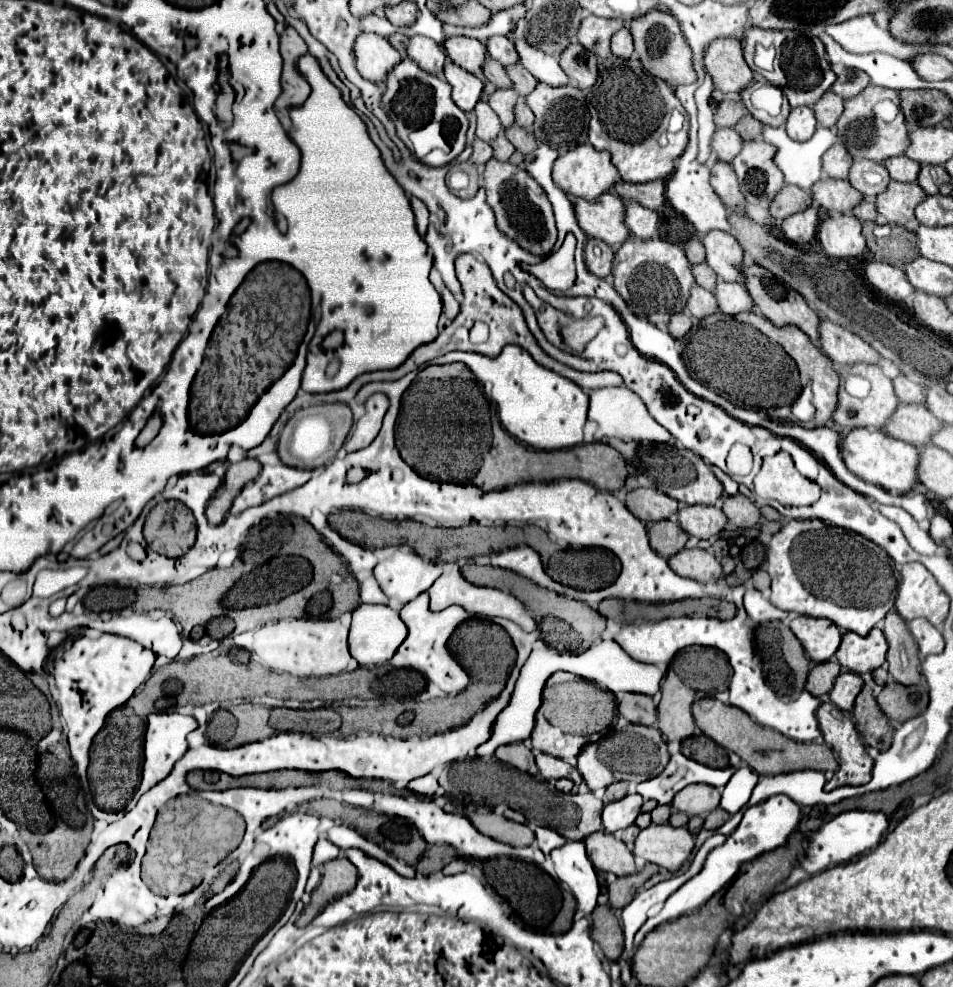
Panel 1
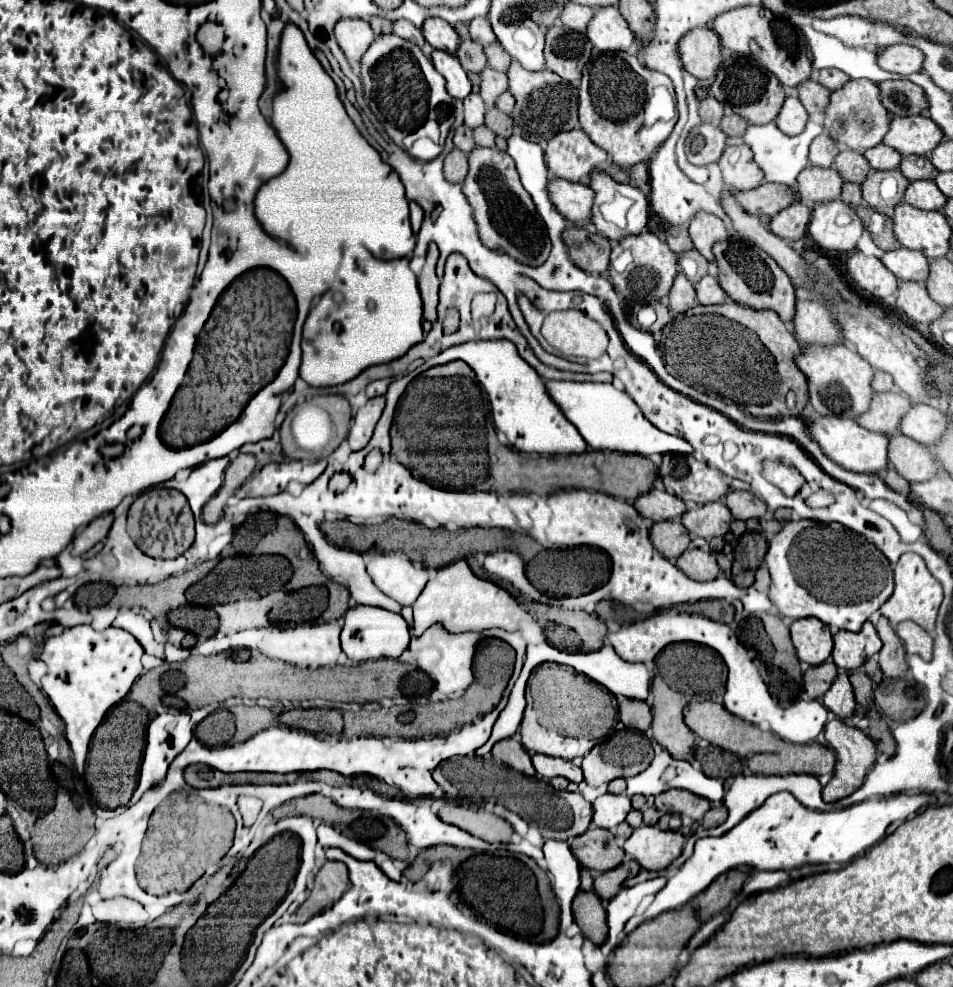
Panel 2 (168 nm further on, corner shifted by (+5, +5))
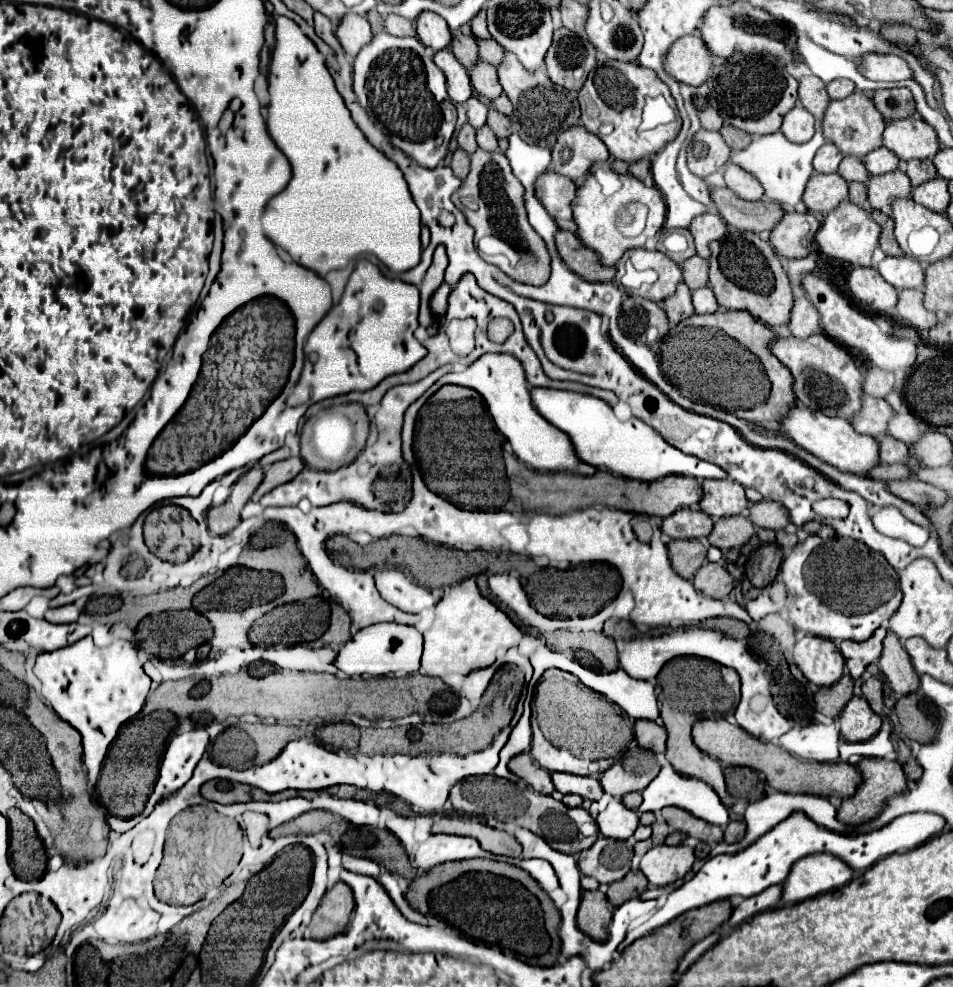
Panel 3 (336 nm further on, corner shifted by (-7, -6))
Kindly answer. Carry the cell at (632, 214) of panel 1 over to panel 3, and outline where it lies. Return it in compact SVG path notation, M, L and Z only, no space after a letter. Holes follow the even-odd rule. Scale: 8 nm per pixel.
M604 164L600 166L600 182L594 178L594 172L588 172L576 190L576 200L572 202L574 222L578 226L576 236L586 248L600 254L600 264L614 266L626 250L644 248L662 230L666 204L656 186L646 186L632 174L616 174L612 168L604 168Z

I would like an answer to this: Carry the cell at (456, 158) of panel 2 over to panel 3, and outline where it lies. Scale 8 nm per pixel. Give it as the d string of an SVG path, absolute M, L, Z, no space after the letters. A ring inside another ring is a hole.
M458 148L458 150L452 154L452 164L450 164L450 168L452 168L452 172L454 172L456 178L464 180L466 174L468 174L468 170L470 170L470 156L468 156L468 152L464 152L462 148Z

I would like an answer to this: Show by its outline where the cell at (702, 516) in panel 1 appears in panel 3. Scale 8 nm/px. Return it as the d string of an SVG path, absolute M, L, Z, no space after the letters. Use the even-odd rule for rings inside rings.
M730 516L720 518L714 524L712 534L708 536L710 544L720 550L740 548L754 536L754 524L746 516Z

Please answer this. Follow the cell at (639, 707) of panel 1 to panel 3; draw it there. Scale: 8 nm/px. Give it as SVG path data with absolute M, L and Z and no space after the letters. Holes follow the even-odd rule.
M638 720L634 724L634 734L636 734L636 740L642 748L648 748L652 752L666 750L666 730L662 726L658 726L656 722Z

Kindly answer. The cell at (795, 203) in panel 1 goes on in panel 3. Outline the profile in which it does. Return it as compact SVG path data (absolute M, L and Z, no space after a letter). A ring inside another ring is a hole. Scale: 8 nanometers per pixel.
M710 188L710 198L718 208L718 214L726 224L742 232L762 232L772 230L776 222L784 216L782 208L774 202L744 202L728 188Z

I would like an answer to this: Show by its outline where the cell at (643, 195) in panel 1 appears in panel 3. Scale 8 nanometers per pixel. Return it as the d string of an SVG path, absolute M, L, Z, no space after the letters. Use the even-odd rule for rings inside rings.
M644 158L644 160L638 160L638 164L630 164L628 168L630 174L634 174L636 178L648 182L650 180L650 158Z

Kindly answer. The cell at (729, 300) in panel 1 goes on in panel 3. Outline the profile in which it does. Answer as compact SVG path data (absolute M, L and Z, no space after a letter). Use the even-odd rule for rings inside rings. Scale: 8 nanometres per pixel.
M708 286L698 288L698 290L692 292L692 306L694 306L696 314L712 314L712 312L716 312L720 308Z

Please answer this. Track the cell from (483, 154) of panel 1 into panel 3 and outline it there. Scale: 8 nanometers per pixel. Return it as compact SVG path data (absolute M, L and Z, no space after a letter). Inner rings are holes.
M464 124L464 126L460 128L456 140L458 140L458 146L460 146L462 150L466 150L468 154L472 154L472 152L478 148L478 144L476 144L476 130L474 130L470 124Z

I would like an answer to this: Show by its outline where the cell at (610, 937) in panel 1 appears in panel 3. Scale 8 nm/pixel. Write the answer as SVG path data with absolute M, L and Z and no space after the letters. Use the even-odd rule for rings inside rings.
M600 890L582 892L578 910L578 928L592 940L604 942L608 936L608 924L612 920L612 910L606 894Z

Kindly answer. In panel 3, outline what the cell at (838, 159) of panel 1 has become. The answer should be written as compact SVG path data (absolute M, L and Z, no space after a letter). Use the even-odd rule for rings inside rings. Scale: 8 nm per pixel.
M826 142L820 148L820 152L816 152L812 164L814 164L814 170L816 172L828 174L828 172L836 172L838 164L842 162L842 158L844 158L844 154L840 154L840 150L832 142Z

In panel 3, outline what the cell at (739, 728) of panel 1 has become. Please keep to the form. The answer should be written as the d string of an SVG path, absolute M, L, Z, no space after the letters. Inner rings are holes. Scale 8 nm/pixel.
M698 720L692 728L694 744L708 756L722 760L728 766L748 766L752 770L764 772L766 780L774 790L788 794L814 794L822 798L850 798L862 784L862 774L850 764L818 764L818 762L802 762L790 756L786 750L774 744L764 744L750 736L738 724L730 724L728 720Z

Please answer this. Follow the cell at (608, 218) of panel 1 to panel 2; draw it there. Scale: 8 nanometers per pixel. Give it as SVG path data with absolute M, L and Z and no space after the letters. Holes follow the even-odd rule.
M550 179L548 191L550 191L550 201L554 203L554 207L568 221L586 223L592 219L590 215L592 215L594 193L588 185L570 183L564 179Z

